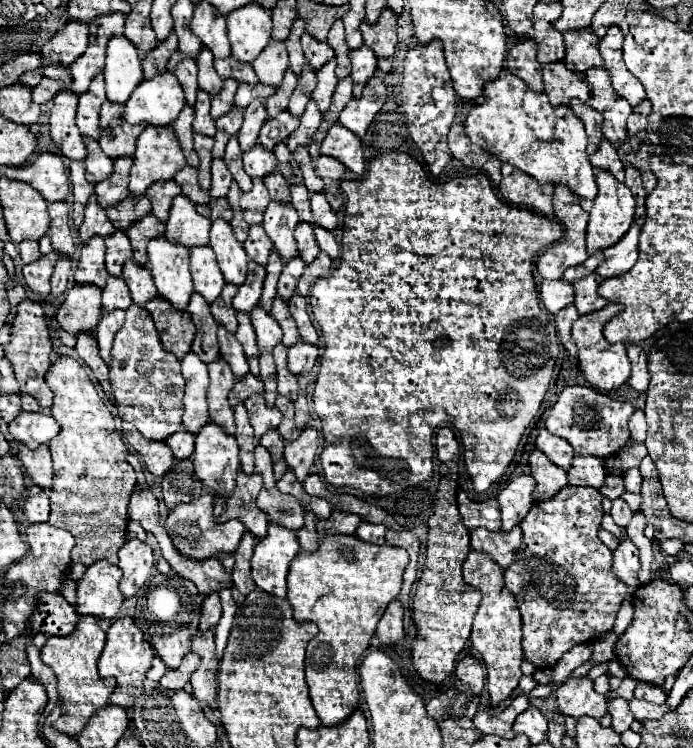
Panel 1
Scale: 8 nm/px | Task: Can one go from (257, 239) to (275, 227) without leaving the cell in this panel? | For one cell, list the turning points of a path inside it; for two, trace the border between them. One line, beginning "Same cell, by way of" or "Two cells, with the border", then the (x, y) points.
Two cells, with the border (261, 224), (263, 226), (263, 229), (266, 231), (266, 234), (268, 234), (268, 238), (270, 238), (270, 240), (272, 241), (273, 251)

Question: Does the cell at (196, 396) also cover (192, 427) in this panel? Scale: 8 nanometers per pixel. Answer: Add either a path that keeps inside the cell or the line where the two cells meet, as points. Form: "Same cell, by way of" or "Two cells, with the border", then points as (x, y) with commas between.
Same cell, by way of (200, 410)

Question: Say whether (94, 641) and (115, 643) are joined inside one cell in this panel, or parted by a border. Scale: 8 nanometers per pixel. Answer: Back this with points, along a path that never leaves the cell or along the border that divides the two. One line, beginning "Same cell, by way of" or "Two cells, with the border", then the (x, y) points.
Two cells, with the border (107, 632), (106, 643), (102, 653), (99, 655), (97, 667), (101, 677), (113, 678), (115, 681), (116, 689), (110, 696), (109, 704)

